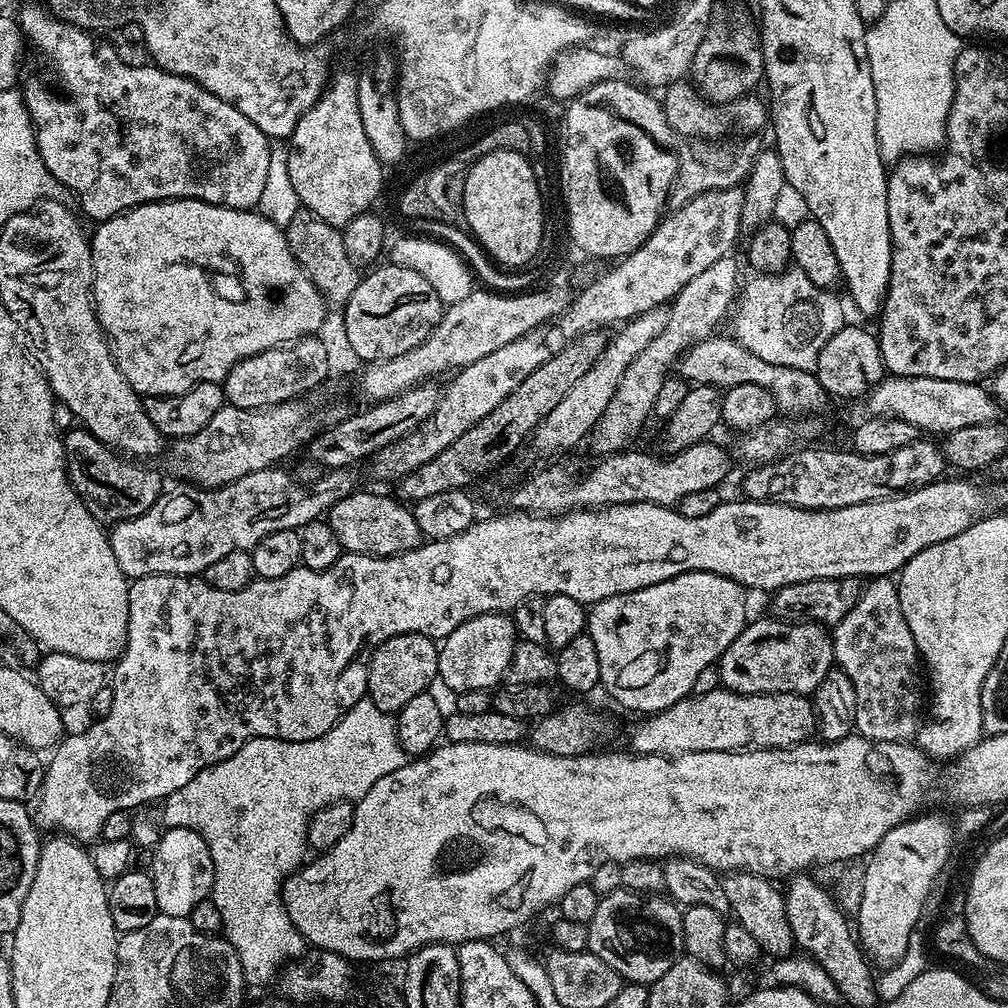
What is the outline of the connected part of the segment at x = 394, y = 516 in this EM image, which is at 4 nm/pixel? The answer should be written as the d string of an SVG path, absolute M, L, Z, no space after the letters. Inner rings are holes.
M357 490L334 502L328 509L326 523L330 530L334 530L344 552L357 552L363 556L397 556L420 547L422 533L413 509L388 496Z

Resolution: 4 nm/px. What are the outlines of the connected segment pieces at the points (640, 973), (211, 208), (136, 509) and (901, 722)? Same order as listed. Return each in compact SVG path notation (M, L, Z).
M619 888L600 898L598 911L590 918L588 926L587 951L592 952L606 966L613 968L627 983L651 986L674 962L679 960L684 952L684 935L682 934L681 905L664 894L655 892L631 892L629 888Z
M157 200L155 204L139 204L136 208L130 208L126 212L120 212L116 216L111 216L109 220L97 223L95 225L96 233L91 233L90 243L92 246L92 303L96 305L96 316L100 320L100 329L104 331L104 335L108 341L108 346L112 350L112 357L116 359L118 370L126 378L126 382L130 382L130 386L141 397L146 396L177 396L183 392L189 392L196 384L202 382L214 382L220 384L230 374L230 370L238 362L242 362L246 358L250 358L259 352L265 352L268 348L278 348L287 346L303 337L311 336L319 333L320 327L324 324L324 319L330 313L329 305L326 303L324 295L318 290L318 286L314 286L314 282L306 274L306 270L294 258L294 254L288 245L288 237L285 229L274 226L274 222L270 222L264 216L260 215L256 210L245 210L243 208L223 208L217 204L207 204L201 200Z
M83 426L75 427L70 429L69 432L65 431L62 436L64 461L68 467L70 482L78 494L78 498L82 498L86 510L90 510L92 517L105 526L115 526L122 520L138 518L138 514L146 514L146 510L150 510L150 506L154 506L154 502L158 502L158 498L164 495L166 491L163 478L154 469L143 468L140 465L143 463L133 462L121 455L119 451L109 448L94 434L90 434L87 428Z
M887 576L869 579L860 593L854 610L850 610L850 614L846 614L842 622L835 624L831 633L832 649L836 655L835 663L849 676L857 694L855 731L877 744L902 744L915 741L916 733L920 731L922 723L920 699L923 696L925 699L926 688L922 683L920 652L916 649L914 634L910 634L910 626L906 626L906 614L902 614L897 581Z

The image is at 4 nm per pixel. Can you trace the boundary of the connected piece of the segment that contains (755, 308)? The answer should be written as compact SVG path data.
M792 266L783 272L756 274L753 280L743 285L734 308L736 316L735 339L740 341L750 354L758 354L762 362L774 362L774 366L794 366L794 370L813 371L818 362L818 354L822 354L822 346L834 338L838 321L836 321L836 292L819 288L806 278L799 268Z

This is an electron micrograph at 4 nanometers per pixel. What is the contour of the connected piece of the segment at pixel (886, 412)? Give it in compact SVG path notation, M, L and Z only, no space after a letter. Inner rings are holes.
M893 376L880 381L866 397L869 417L890 416L905 420L924 434L947 434L962 430L962 426L995 424L1001 419L1001 405L983 383L946 382L942 378L925 376Z

